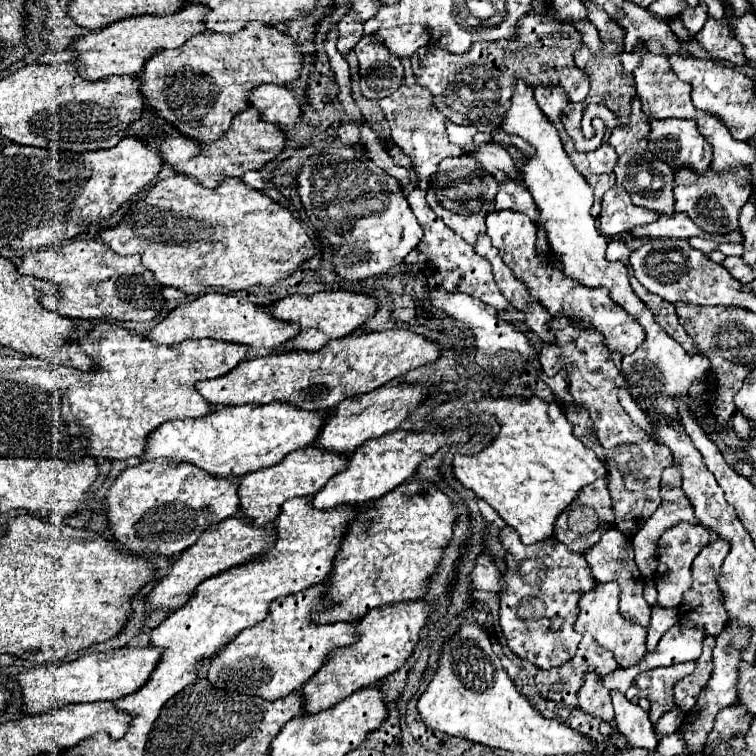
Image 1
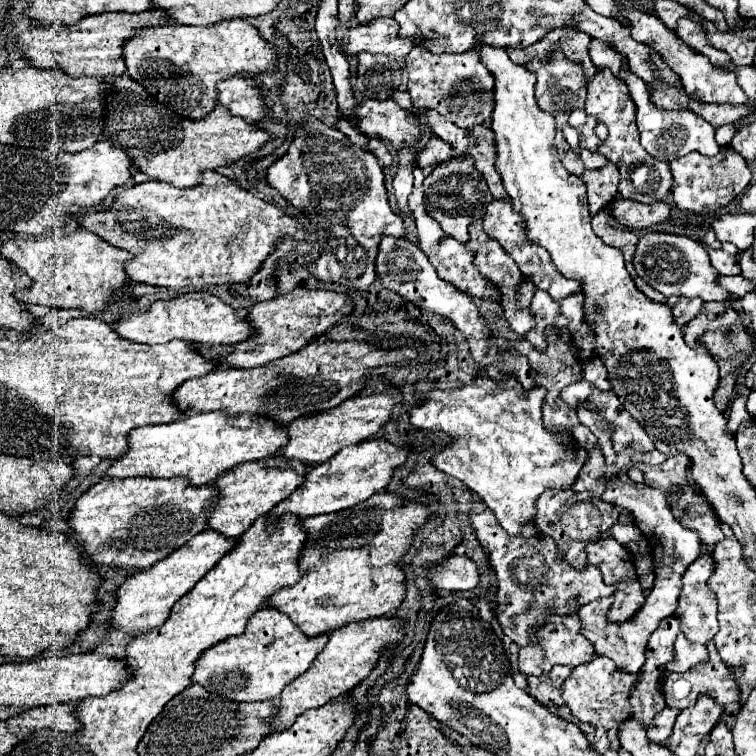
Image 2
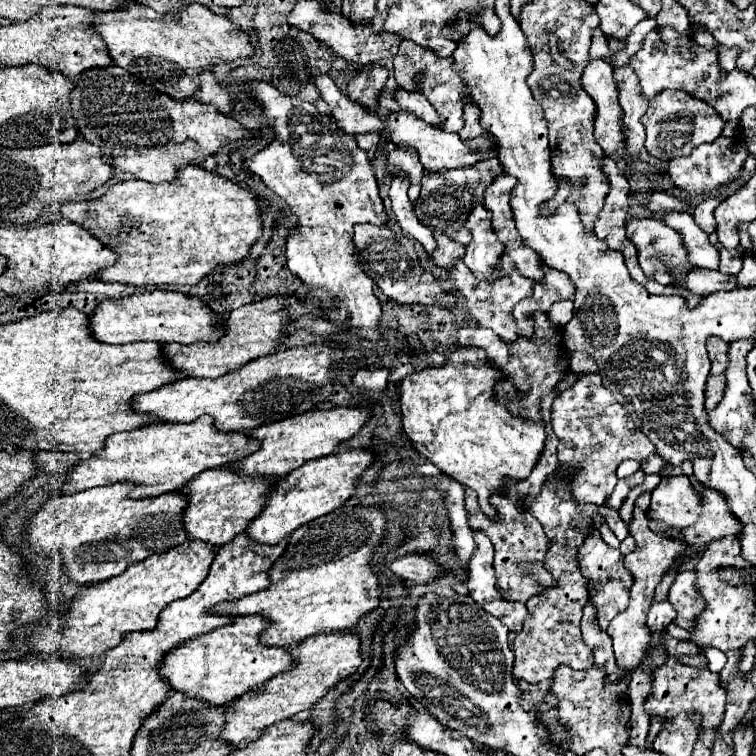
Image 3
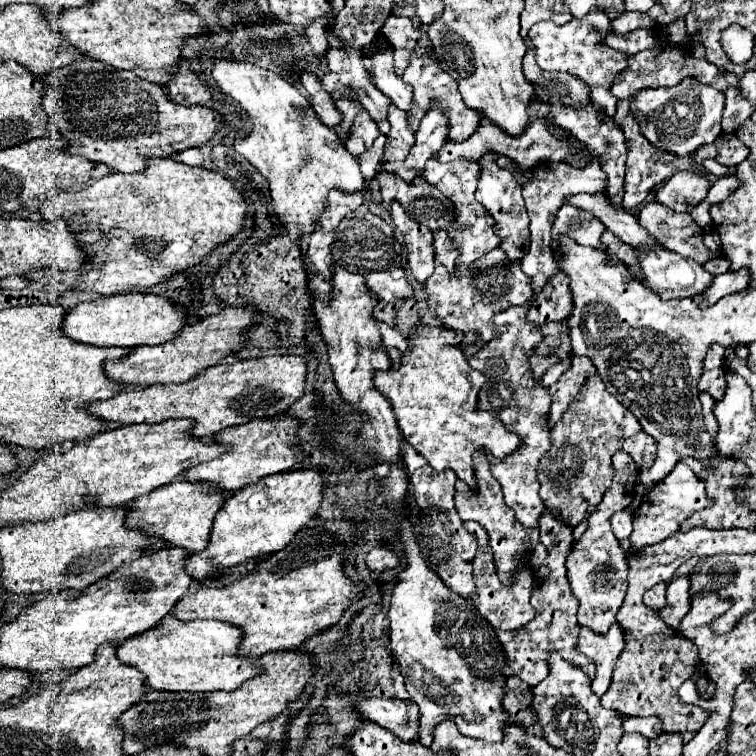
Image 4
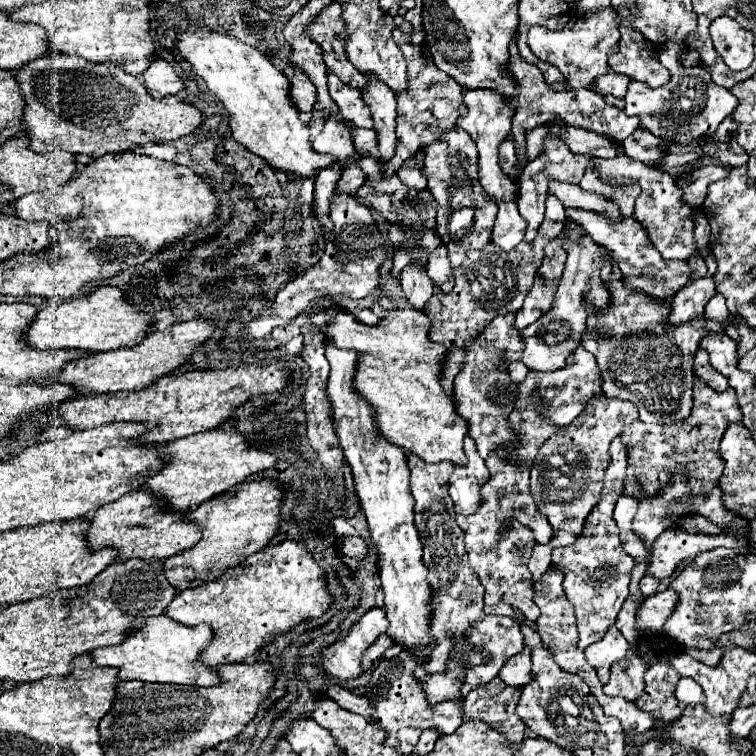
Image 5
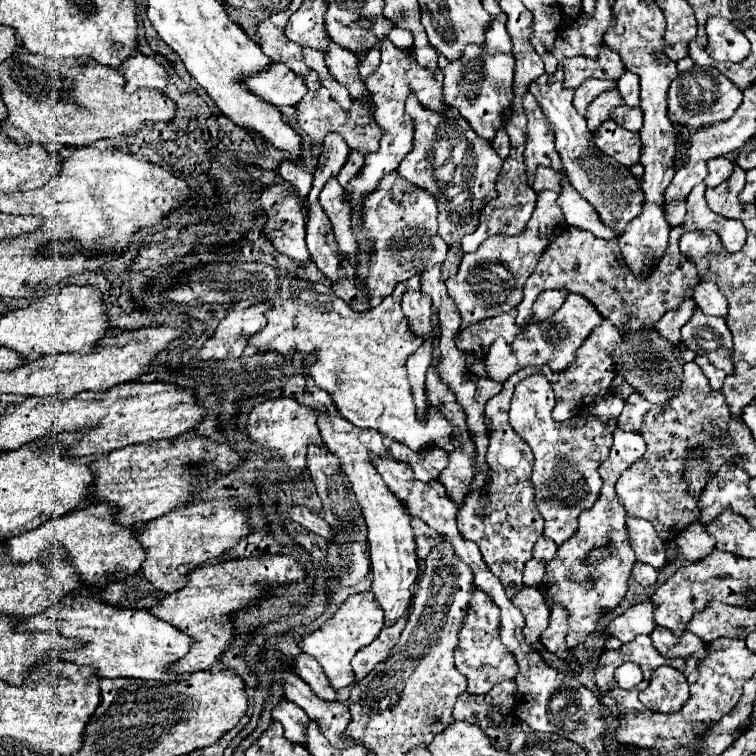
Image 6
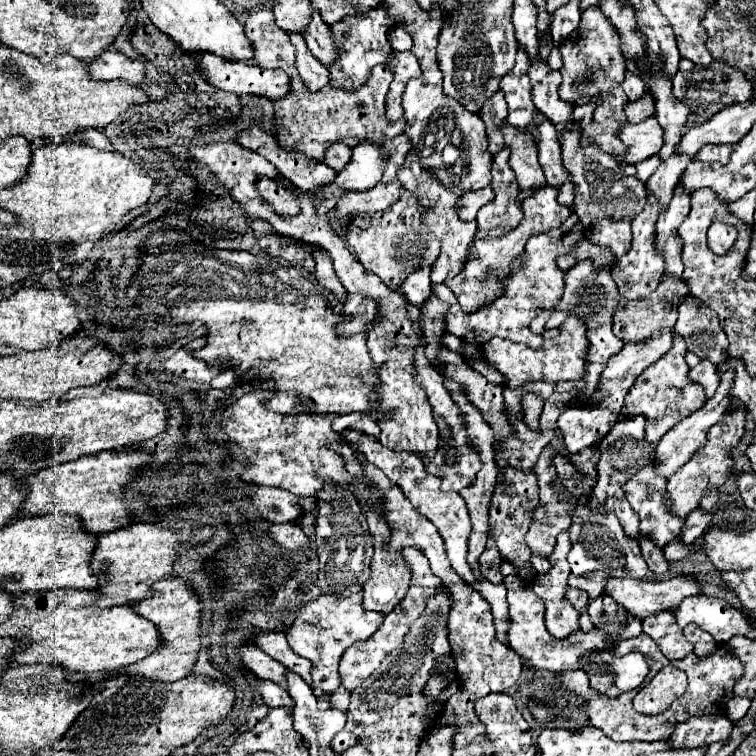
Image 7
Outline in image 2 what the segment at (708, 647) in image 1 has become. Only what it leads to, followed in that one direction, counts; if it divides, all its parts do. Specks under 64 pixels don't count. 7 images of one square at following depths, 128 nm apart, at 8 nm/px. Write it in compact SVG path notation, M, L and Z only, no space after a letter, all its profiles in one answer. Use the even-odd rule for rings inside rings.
M710 642L710 662L708 664L698 664L698 666L690 668L684 674L672 674L672 672L668 672L668 676L664 678L664 684L662 684L666 706L672 706L676 710L684 710L684 708L692 706L704 694L712 696L712 700L718 700L718 704L724 708L724 716L720 718L720 722L728 724L728 728L734 724L736 714L740 710L740 702L738 702L738 692L736 690L738 688L736 688L736 684L734 684L734 680L730 676L730 670L720 660L720 656L716 652L716 646L712 642Z

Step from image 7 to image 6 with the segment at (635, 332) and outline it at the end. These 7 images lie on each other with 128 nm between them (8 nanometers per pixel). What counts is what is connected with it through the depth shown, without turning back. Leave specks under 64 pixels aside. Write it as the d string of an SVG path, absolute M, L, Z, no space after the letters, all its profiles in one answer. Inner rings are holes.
M568 228L562 232L542 254L536 270L526 280L524 300L518 304L518 320L526 324L532 316L532 304L542 290L548 288L566 288L570 292L586 296L604 318L610 318L618 330L634 330L636 328L652 328L666 312L678 308L680 302L688 300L694 294L696 284L700 282L694 264L690 264L678 250L678 240L688 230L706 230L706 228L674 228L670 232L670 244L666 254L660 258L656 270L648 278L634 276L624 258L620 256L620 248L616 240L596 238L590 232Z

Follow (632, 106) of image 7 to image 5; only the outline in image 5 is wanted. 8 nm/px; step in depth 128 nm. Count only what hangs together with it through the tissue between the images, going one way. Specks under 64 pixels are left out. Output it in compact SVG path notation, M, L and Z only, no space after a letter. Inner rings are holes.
M516 38L512 40L512 48L510 48L510 70L518 82L518 98L516 98L516 114L512 120L512 142L516 146L516 166L514 166L514 176L510 176L512 180L518 180L522 174L522 168L526 164L524 160L524 132L528 132L528 128L536 128L536 124L546 124L552 122L554 116L560 116L568 126L580 126L580 128L588 128L594 132L604 132L608 136L612 136L614 140L624 140L626 136L630 136L636 128L640 128L640 120L636 120L636 116L626 116L624 110L618 110L616 106L610 106L604 102L604 98L588 88L580 88L580 90L568 90L568 96L558 96L554 90L548 88L548 84L544 82L544 76L540 72L538 66L526 62L516 46Z

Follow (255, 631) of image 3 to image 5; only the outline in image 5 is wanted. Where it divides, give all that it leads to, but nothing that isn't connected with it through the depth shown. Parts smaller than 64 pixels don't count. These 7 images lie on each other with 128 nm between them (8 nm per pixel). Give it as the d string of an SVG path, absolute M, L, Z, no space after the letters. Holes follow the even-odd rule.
M150 616L144 620L142 628L134 628L126 634L122 644L114 644L108 648L96 648L88 652L88 656L98 666L112 666L118 670L118 680L142 680L142 682L172 682L172 684L194 684L194 686L214 686L218 684L218 676L214 668L208 668L198 662L198 652L206 648L206 644L212 640L212 630L206 624L198 626L182 626L176 620L170 620L168 616Z

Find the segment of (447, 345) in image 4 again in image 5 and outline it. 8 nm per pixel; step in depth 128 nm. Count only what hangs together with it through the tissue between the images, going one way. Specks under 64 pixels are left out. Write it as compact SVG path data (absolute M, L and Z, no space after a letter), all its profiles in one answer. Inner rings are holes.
M330 296L316 298L314 304L322 310L336 310L336 316L330 318L324 332L326 340L336 348L358 352L352 386L354 392L372 406L378 434L420 456L424 462L436 464L450 460L454 464L464 464L462 440L468 432L468 424L456 414L454 398L446 396L438 382L446 346L428 338L428 316L412 308L394 308L378 324L368 326L358 322L350 312L344 312Z

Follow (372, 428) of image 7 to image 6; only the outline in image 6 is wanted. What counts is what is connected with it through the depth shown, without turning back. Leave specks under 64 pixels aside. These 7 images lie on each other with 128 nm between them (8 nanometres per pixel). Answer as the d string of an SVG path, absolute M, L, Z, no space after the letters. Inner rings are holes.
M320 418L318 428L326 448L340 460L344 474L350 478L352 490L366 518L374 576L372 594L376 604L380 604L380 608L384 610L386 626L390 626L408 612L412 586L418 580L418 560L414 532L410 528L410 516L404 512L402 502L390 492L390 488L384 484L384 480L378 476L376 468L370 462L370 454L386 456L388 448L384 446L382 436L378 432L372 432L370 428L356 428L354 424L348 424L348 420L344 418Z

